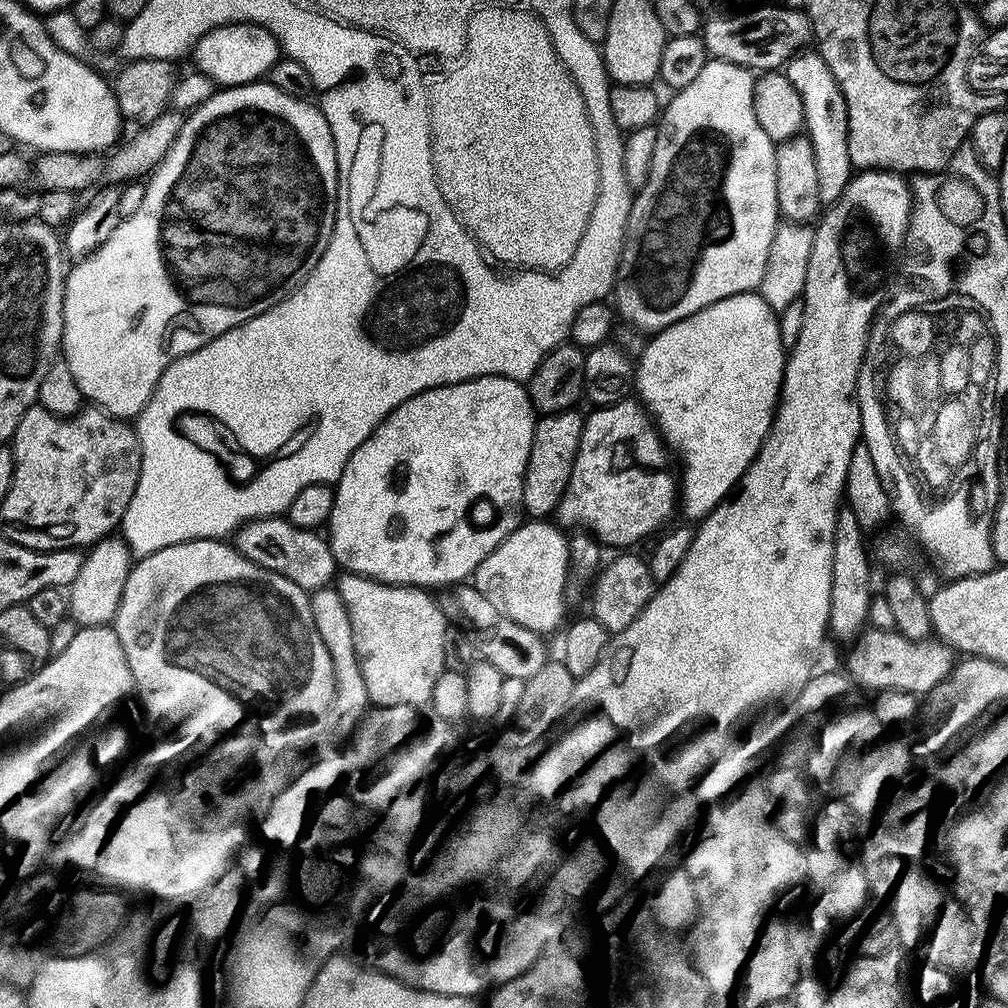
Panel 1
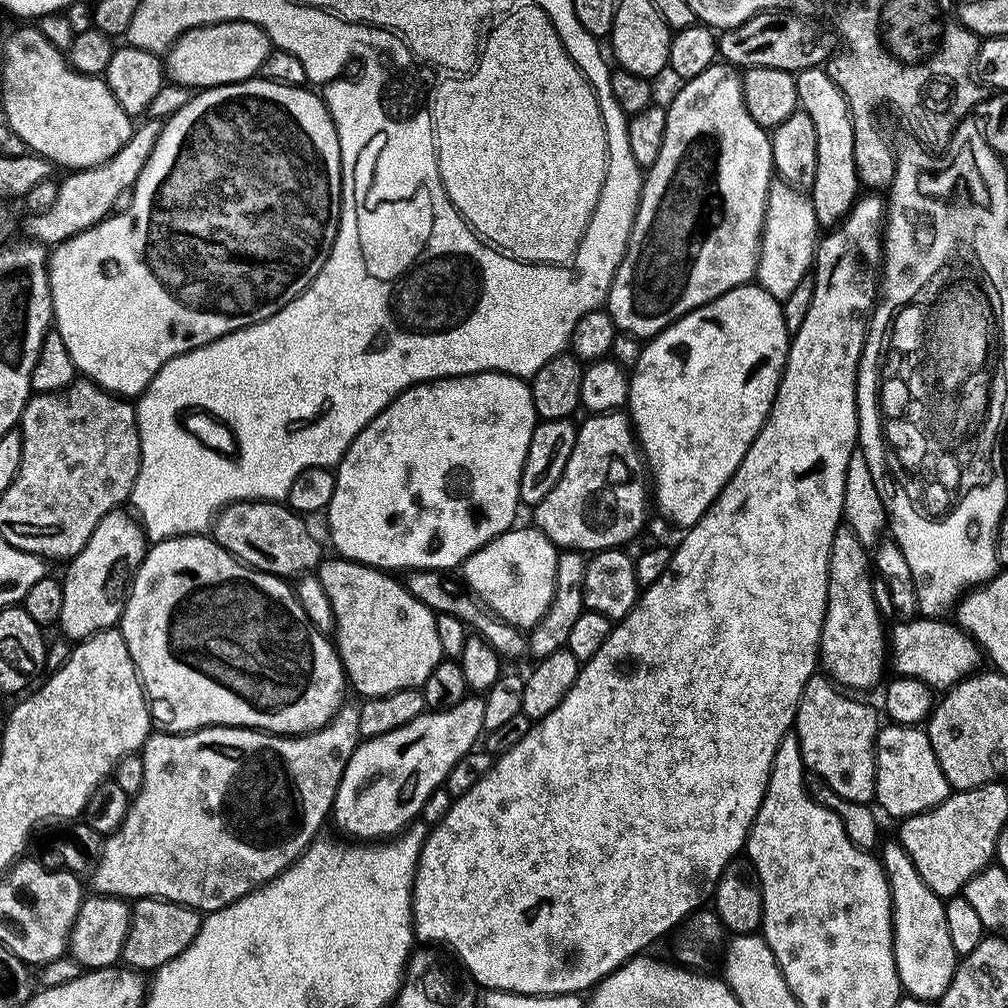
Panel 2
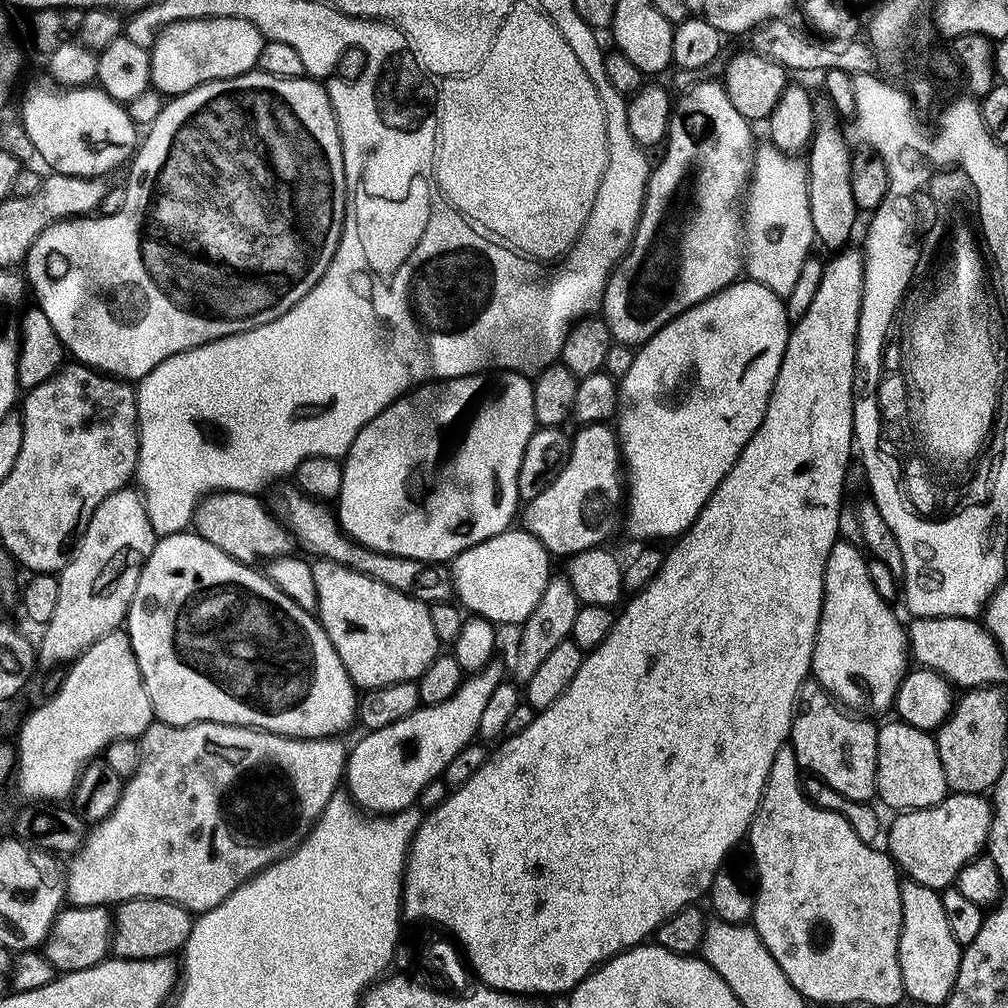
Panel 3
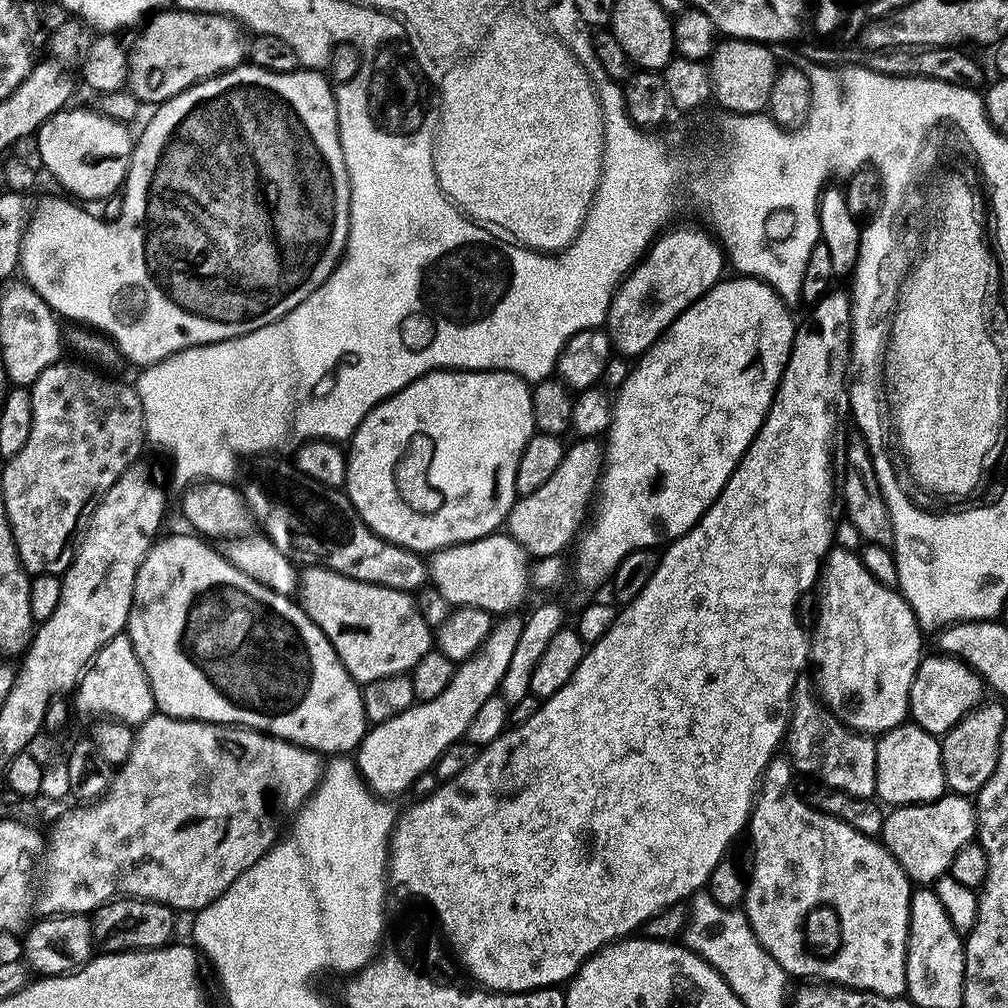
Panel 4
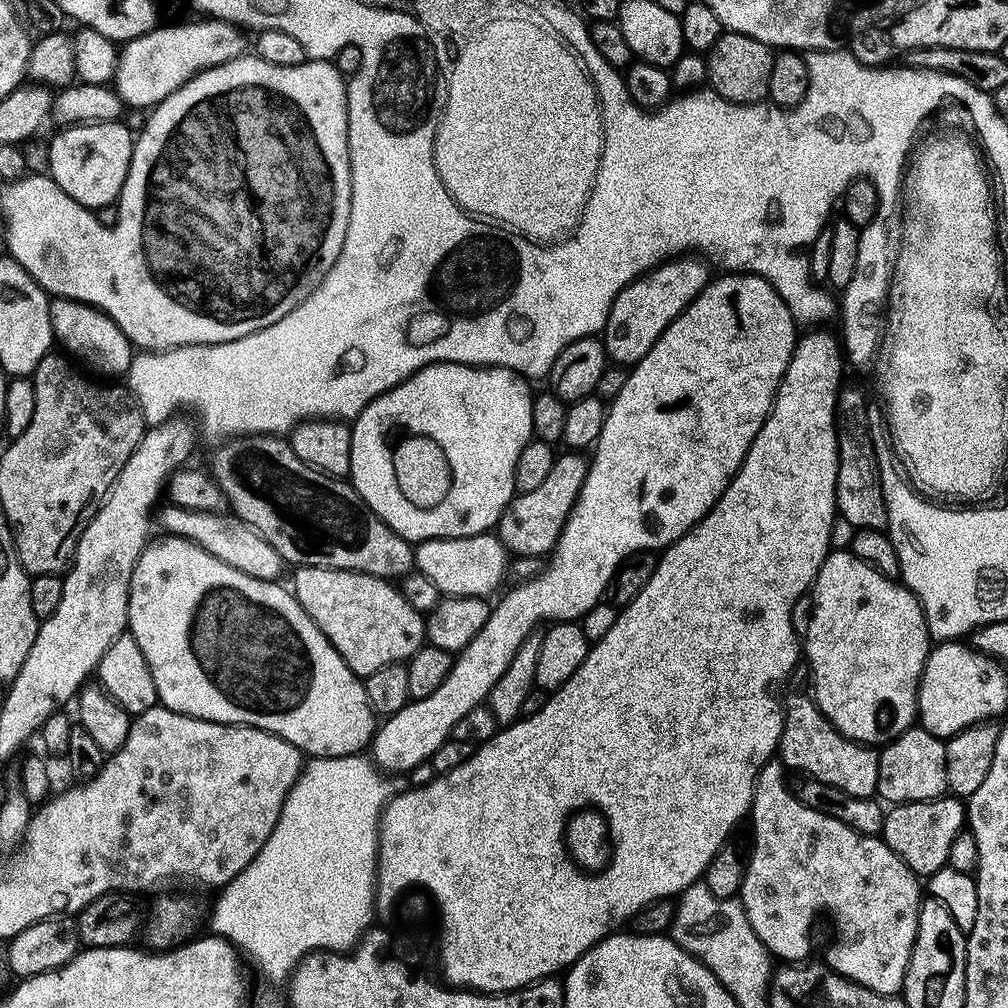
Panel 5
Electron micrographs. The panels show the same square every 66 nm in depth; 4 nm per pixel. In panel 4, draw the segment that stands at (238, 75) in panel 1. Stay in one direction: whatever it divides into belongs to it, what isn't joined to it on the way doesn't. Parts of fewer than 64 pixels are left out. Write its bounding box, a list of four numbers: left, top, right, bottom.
[130,11,250,106]

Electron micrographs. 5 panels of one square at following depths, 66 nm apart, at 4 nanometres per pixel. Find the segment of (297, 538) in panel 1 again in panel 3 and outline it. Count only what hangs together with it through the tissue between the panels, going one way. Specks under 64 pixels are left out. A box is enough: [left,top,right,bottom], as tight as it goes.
[194,492,294,565]

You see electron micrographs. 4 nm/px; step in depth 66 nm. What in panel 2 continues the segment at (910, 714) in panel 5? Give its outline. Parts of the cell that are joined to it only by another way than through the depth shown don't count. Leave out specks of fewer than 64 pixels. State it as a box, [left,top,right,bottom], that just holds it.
[818,530,886,690]

